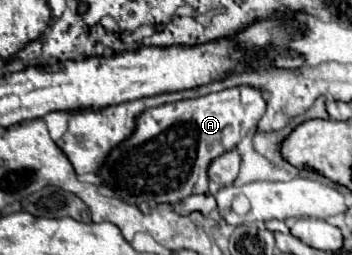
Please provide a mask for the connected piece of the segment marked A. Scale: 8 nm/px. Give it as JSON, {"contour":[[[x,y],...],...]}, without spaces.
{"contour":[[[233,87],[197,99],[185,99],[177,103],[151,107],[137,117],[137,125],[133,133],[125,141],[115,145],[115,149],[111,149],[111,153],[107,155],[105,163],[99,167],[97,175],[103,181],[101,187],[105,187],[109,193],[115,193],[119,199],[125,199],[125,203],[139,207],[151,207],[161,203],[175,207],[189,195],[209,193],[207,169],[211,161],[235,149],[237,143],[257,127],[257,121],[261,119],[263,113],[265,113],[265,97],[261,91],[253,87]]]}

